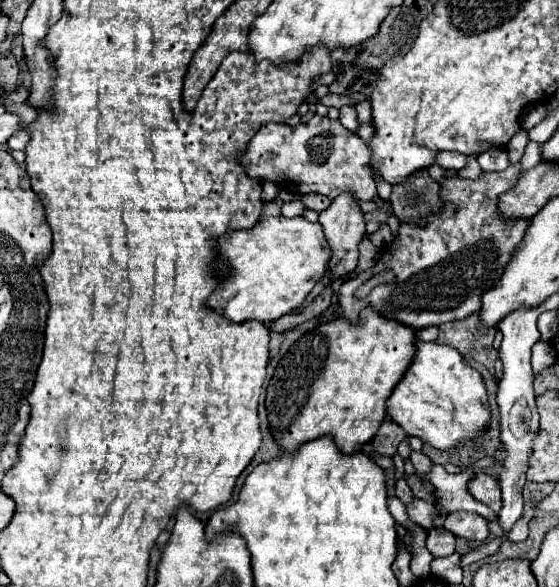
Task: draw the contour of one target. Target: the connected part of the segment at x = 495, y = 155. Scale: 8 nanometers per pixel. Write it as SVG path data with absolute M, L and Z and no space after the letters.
M493 148L493 150L483 152L477 158L477 162L483 168L483 172L501 172L501 170L505 170L509 166L507 152L503 148Z

